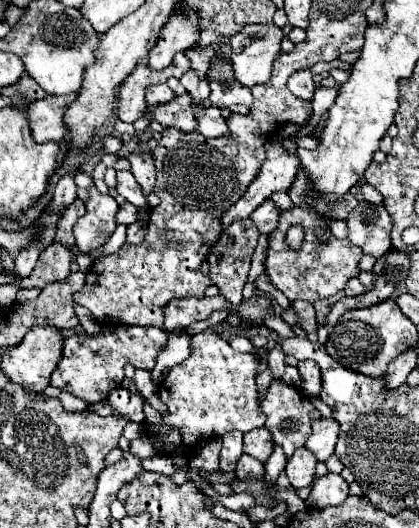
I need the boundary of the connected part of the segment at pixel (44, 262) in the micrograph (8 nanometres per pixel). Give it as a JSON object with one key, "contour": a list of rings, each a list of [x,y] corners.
{"contour":[[[60,242],[50,244],[38,258],[32,274],[20,280],[20,288],[44,288],[52,282],[62,282],[70,274],[70,264],[74,260],[72,250],[62,246]]]}

